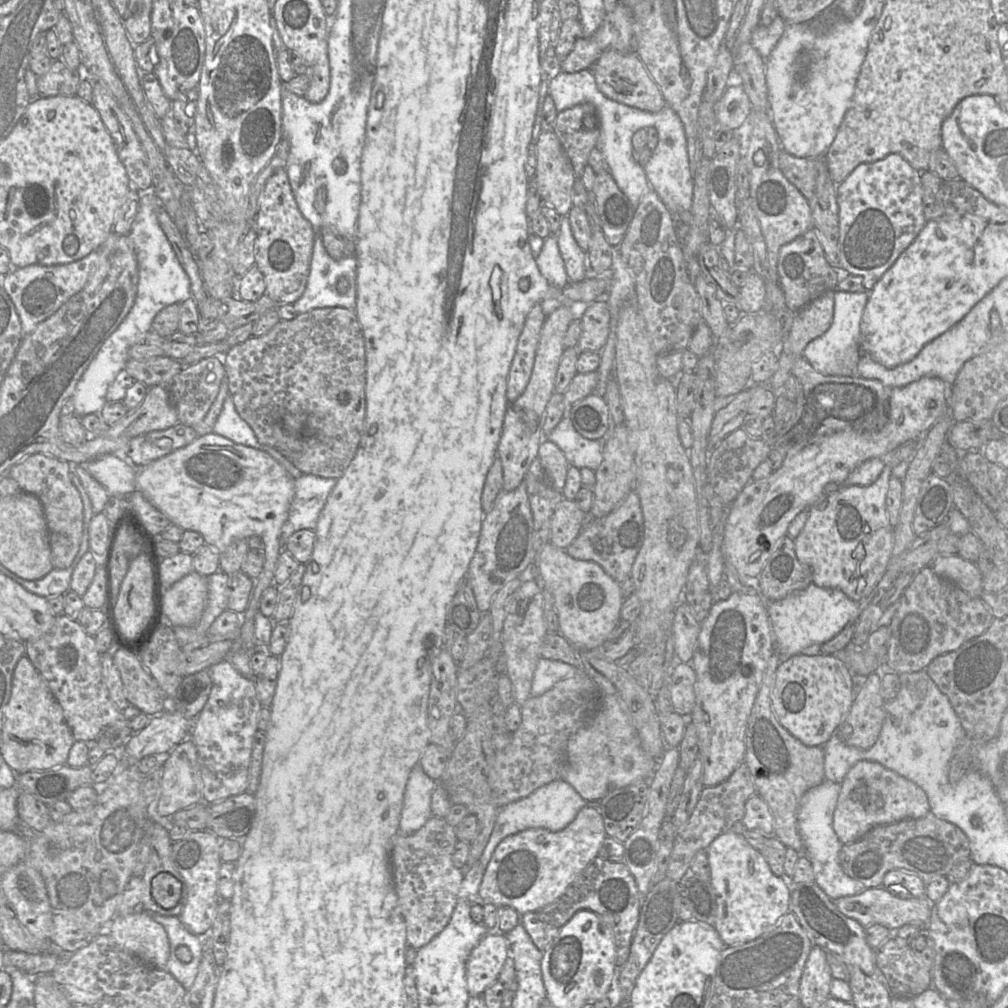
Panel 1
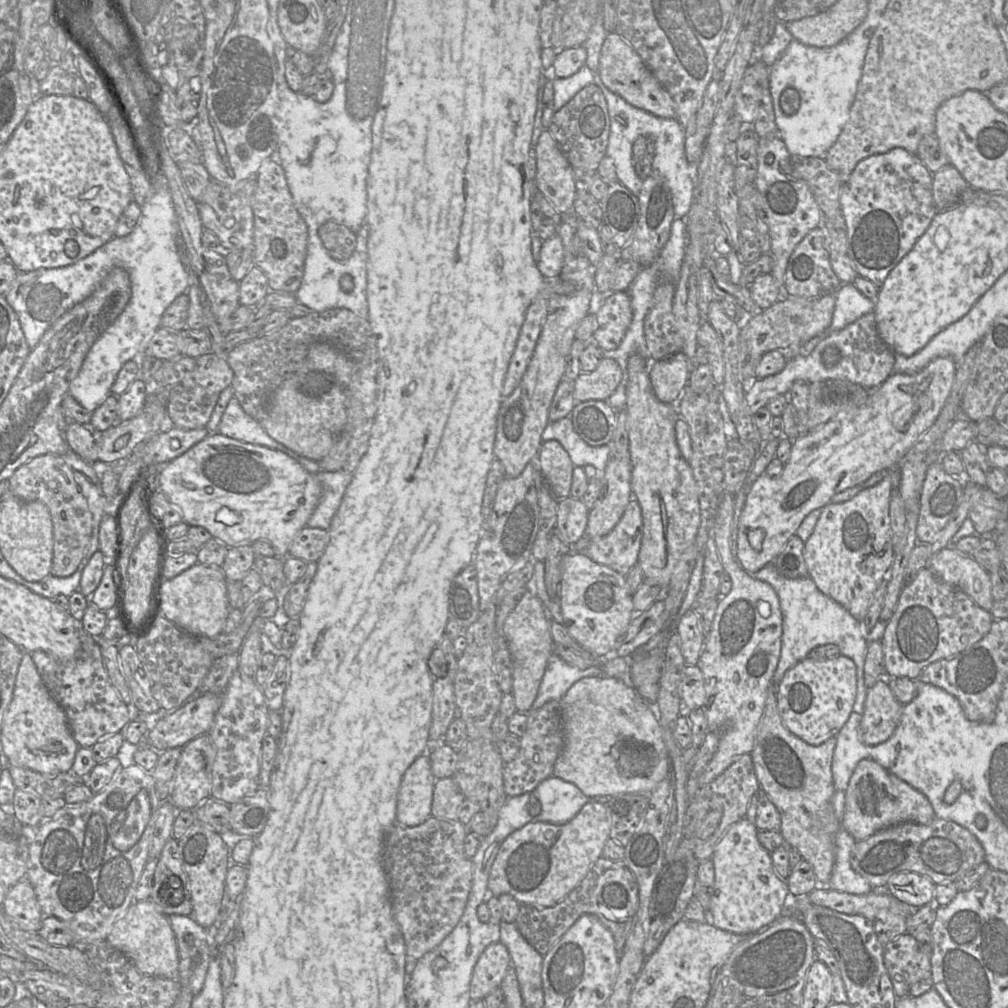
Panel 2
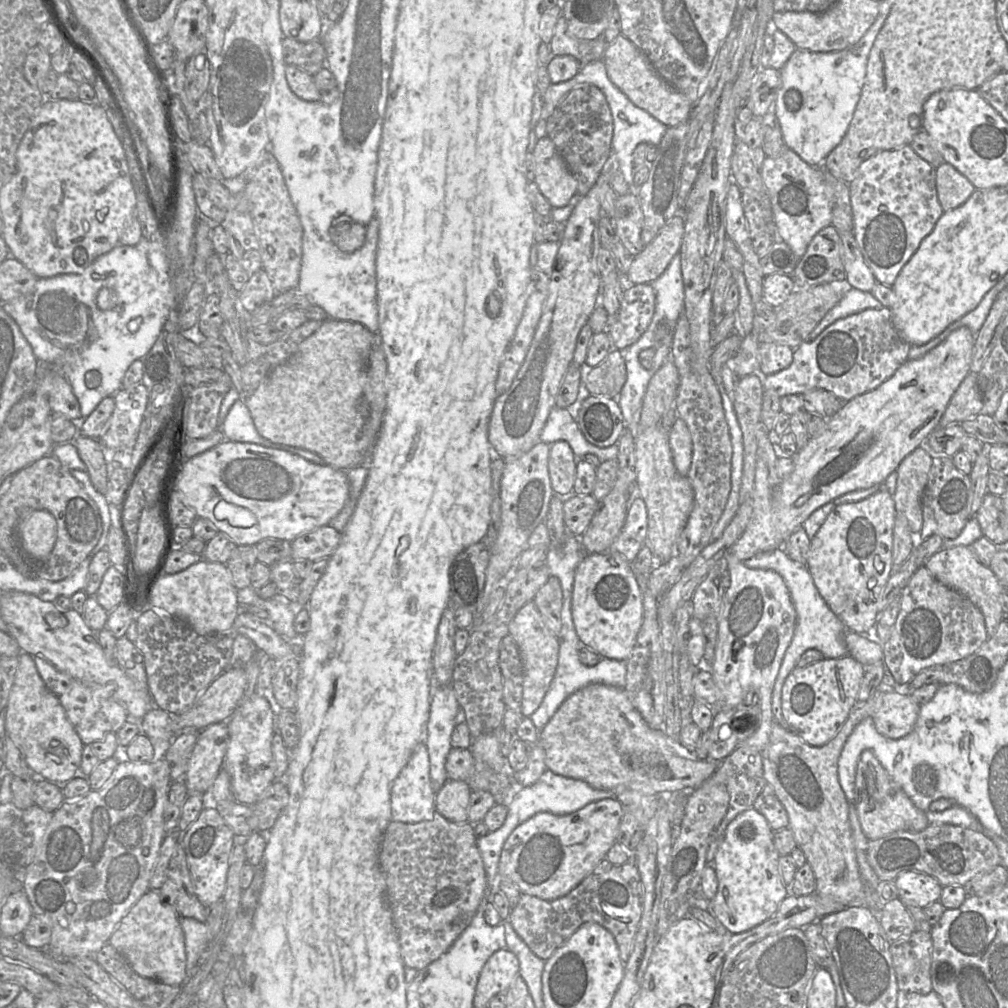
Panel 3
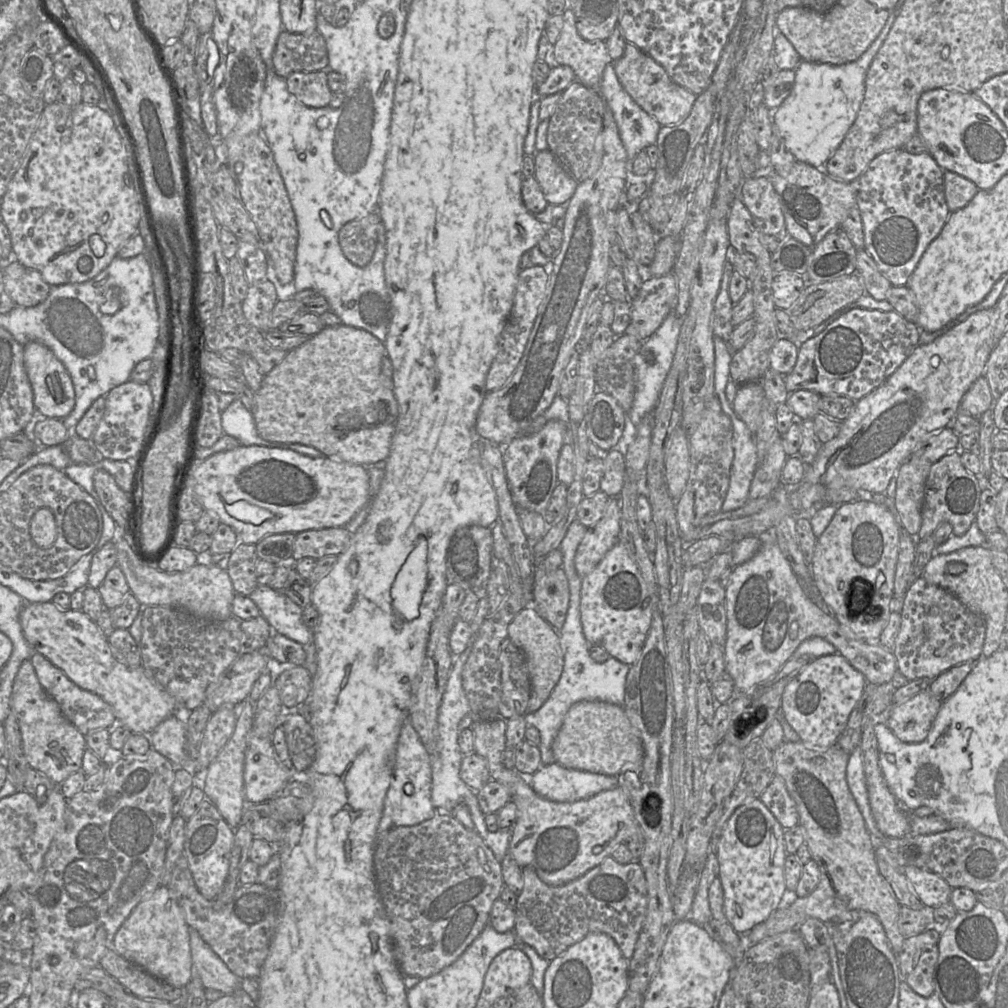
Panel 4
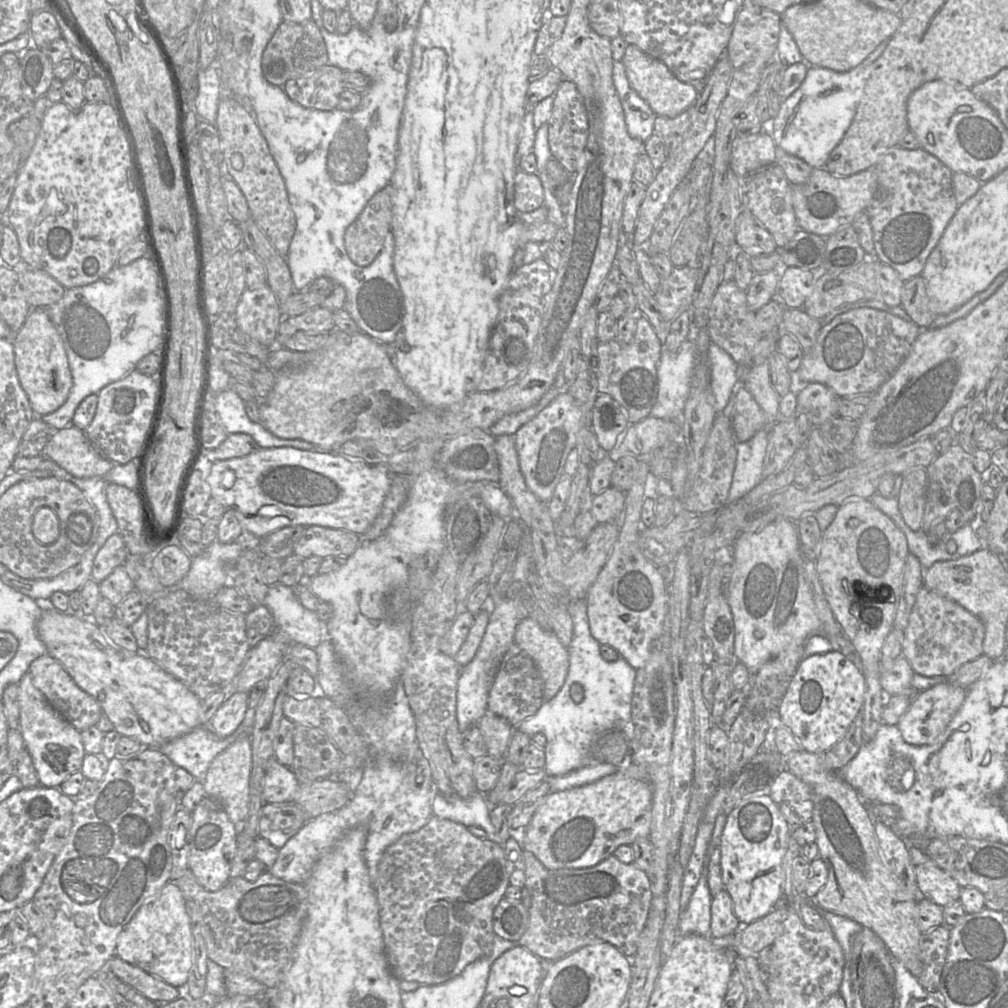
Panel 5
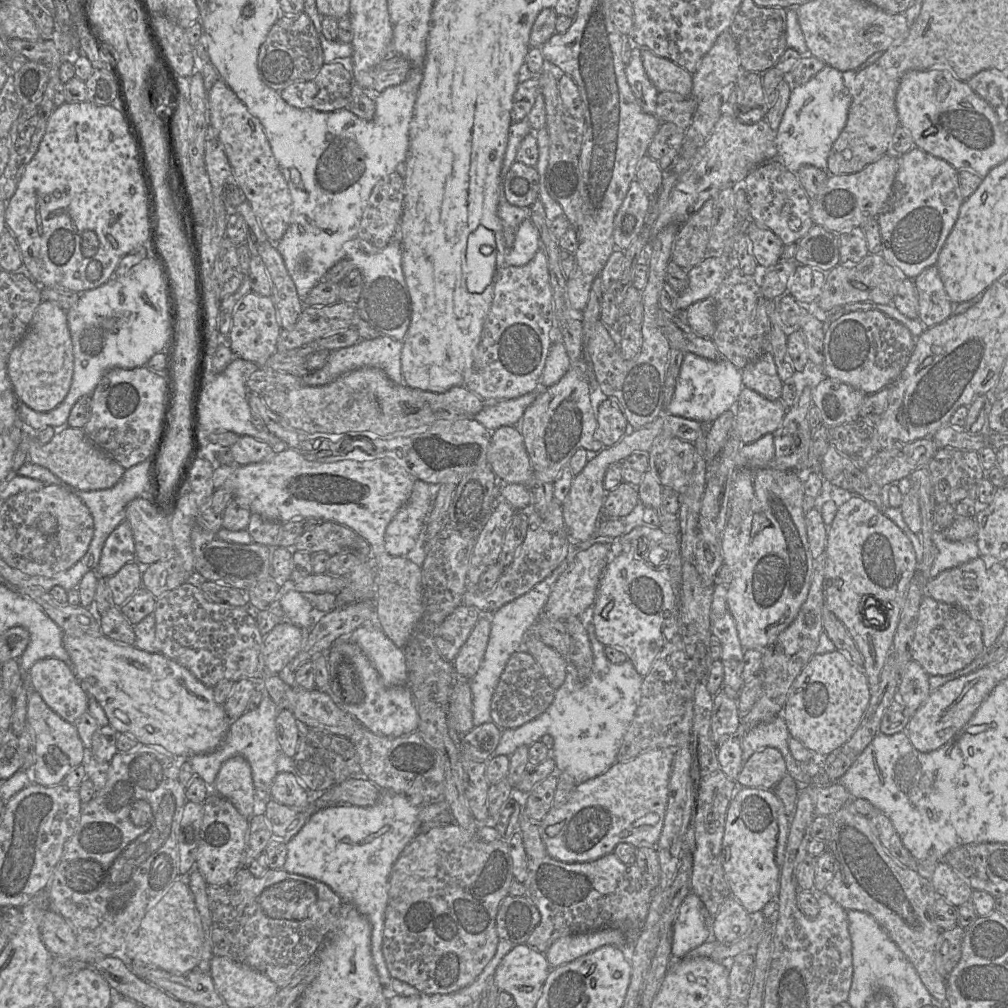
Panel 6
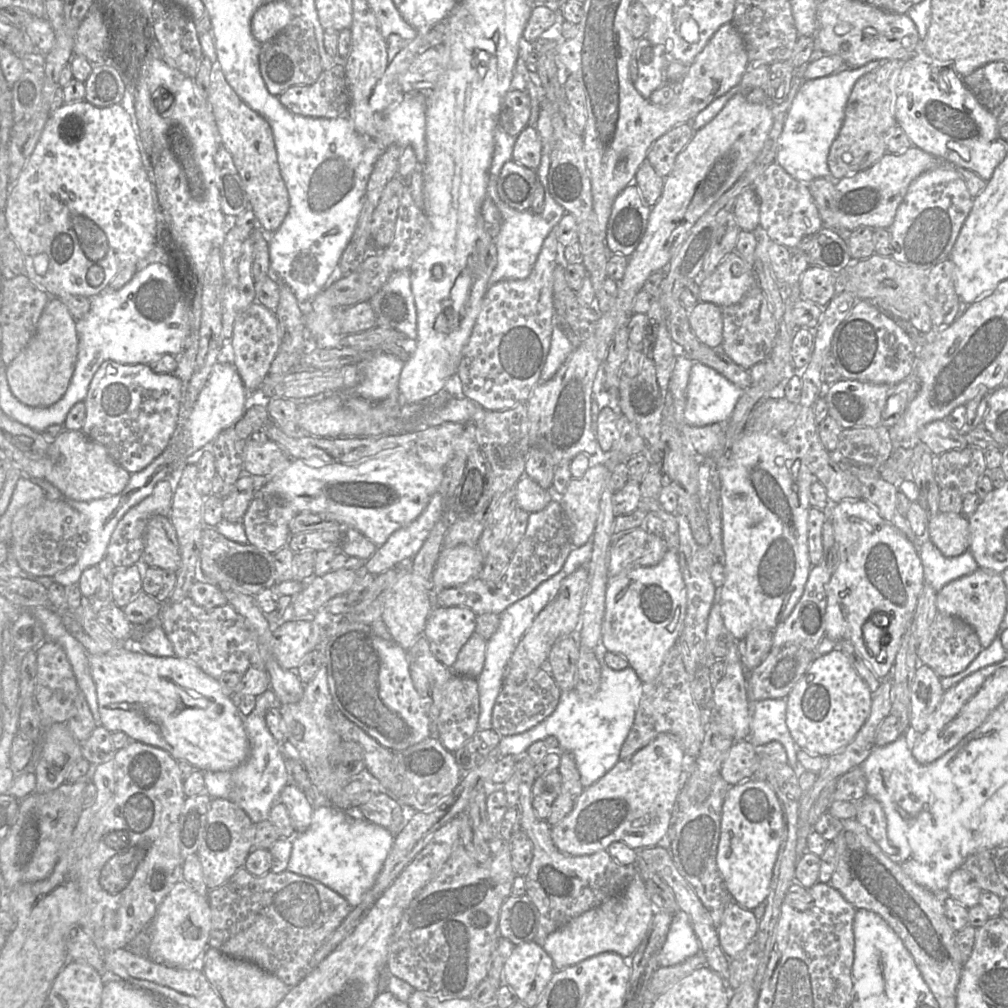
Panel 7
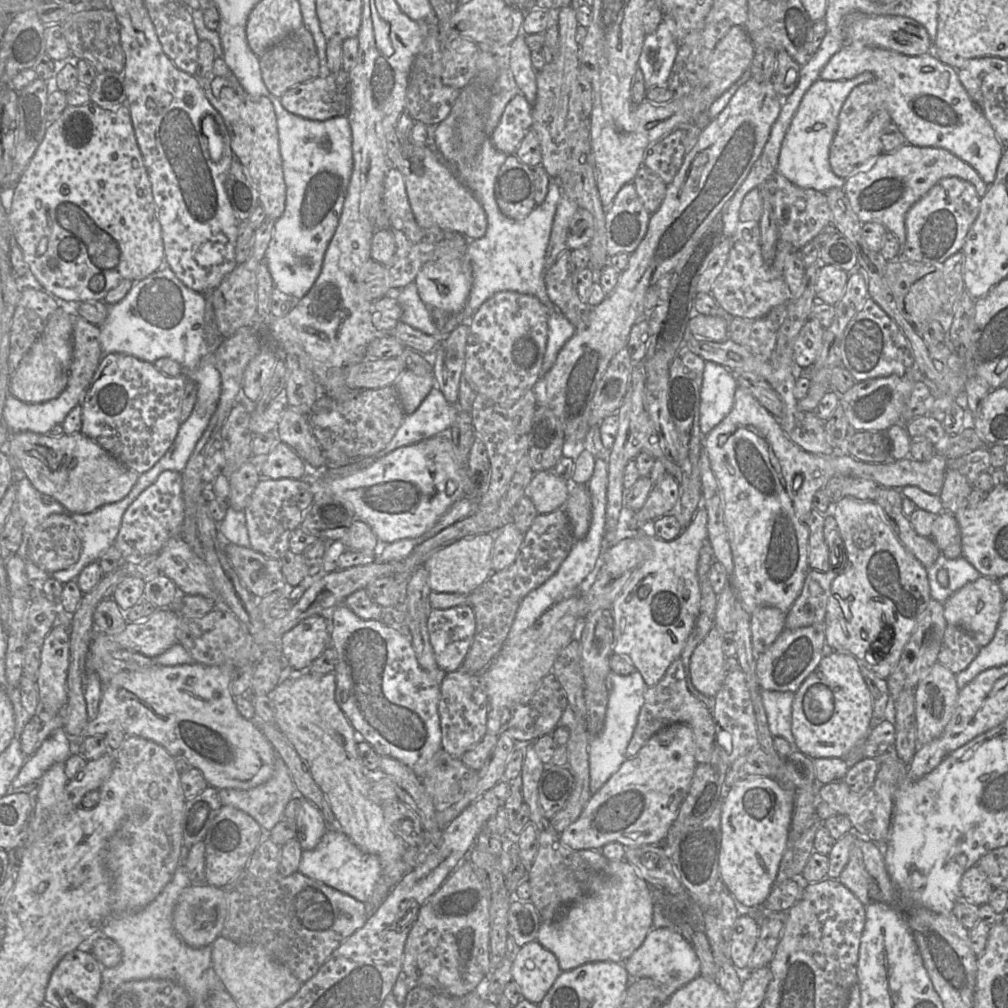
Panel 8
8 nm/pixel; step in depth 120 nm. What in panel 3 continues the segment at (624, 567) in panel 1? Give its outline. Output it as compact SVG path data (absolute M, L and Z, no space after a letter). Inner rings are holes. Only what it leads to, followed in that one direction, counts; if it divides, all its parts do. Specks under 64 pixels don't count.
M638 496L629 503L625 523L607 551L619 553L629 563L632 563L644 545L647 527L646 505L643 499Z

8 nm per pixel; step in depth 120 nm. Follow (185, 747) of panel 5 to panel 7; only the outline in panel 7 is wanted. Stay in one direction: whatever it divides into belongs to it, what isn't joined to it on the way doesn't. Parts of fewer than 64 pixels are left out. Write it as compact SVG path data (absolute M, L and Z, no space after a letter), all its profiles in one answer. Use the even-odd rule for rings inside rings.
M269 688L256 697L255 708L247 717L243 717L250 750L247 759L241 765L231 771L203 772L206 793L211 798L223 798L235 803L245 811L254 824L268 820L273 804L279 800L282 789L290 783L286 753L266 725L265 715L274 706L278 706L277 699Z

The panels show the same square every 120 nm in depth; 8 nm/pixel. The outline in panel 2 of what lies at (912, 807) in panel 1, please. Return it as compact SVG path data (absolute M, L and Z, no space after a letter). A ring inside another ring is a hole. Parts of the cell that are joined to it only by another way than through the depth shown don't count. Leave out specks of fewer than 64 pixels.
M862 759L854 769L845 790L841 827L856 841L864 840L888 827L904 822L930 824L935 818L927 797L871 759Z

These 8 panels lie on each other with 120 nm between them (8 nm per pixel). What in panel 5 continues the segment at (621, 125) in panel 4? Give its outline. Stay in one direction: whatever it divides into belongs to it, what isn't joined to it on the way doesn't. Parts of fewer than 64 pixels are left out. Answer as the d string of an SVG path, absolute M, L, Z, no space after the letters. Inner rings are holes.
M614 61L612 78L623 107L629 135L645 143L654 133L657 115L649 104L630 86L622 61Z

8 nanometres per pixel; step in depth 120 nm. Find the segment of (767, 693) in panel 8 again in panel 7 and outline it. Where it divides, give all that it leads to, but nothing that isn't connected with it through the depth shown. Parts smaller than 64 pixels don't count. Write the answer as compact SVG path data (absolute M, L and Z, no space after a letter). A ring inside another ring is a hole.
M786 698L765 699L751 704L748 740L757 749L771 741L780 742L786 751L787 763L799 772L798 747L786 724Z

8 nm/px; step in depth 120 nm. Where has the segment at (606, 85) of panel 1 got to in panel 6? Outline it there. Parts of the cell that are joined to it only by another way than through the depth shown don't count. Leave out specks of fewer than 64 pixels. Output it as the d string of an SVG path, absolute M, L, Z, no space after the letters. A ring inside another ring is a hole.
M641 48L641 59L647 77L659 92L676 92L691 97L693 76L686 69L671 60L655 55L648 48Z

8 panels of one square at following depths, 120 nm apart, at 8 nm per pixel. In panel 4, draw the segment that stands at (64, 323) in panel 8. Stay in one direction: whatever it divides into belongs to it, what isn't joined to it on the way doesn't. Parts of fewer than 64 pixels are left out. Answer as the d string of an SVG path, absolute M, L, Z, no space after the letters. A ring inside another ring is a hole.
M37 341L23 346L24 367L33 392L33 403L37 416L64 419L75 405L75 393L71 377L54 353Z

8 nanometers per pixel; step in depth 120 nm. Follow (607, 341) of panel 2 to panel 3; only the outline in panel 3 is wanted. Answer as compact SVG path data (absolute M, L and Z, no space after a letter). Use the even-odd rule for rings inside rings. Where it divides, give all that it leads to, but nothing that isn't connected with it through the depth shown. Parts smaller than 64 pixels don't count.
M651 283L626 284L619 311L614 316L608 314L606 332L612 342L612 349L621 350L635 343L649 327L655 312L656 294Z

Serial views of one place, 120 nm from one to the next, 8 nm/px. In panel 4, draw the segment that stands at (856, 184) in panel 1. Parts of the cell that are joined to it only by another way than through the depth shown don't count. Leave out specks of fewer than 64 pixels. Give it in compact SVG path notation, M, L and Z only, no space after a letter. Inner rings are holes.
M899 148L875 157L856 181L864 249L893 286L904 286L951 214L944 193L944 170L930 153L911 154Z

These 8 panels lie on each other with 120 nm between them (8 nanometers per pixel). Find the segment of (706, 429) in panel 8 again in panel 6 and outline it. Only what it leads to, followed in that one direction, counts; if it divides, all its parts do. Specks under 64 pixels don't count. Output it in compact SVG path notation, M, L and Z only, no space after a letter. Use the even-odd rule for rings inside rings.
M686 352L673 398L665 407L665 411L709 425L727 410L733 410L743 387L742 370L735 367L729 360L725 358L710 360Z

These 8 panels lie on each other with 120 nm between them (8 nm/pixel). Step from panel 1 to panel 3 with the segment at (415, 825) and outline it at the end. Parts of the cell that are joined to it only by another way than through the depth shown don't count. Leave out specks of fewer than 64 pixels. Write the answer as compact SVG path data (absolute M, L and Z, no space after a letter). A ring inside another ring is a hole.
M422 742L416 746L408 763L392 783L392 821L414 824L431 820L436 812L435 798L429 753Z

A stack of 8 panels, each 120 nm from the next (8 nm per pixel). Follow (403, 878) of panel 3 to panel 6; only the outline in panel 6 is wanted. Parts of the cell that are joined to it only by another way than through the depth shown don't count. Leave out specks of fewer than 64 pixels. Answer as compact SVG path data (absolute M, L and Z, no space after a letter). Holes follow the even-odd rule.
M455 822L446 824L424 824L417 836L404 848L393 865L388 882L388 903L385 910L383 930L383 955L392 978L414 986L422 994L449 994L470 985L483 971L496 953L499 937L496 930L496 915L502 900L509 894L514 880L509 843L502 839L492 842L482 840L477 833L469 833Z

